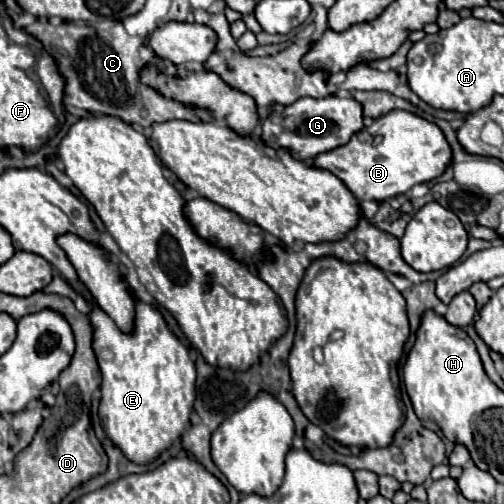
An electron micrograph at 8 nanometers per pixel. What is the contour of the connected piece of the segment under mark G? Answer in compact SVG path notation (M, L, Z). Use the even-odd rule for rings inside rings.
M326 96L326 98L300 98L294 104L286 106L284 112L272 112L264 122L262 140L270 148L288 148L300 160L312 160L322 152L330 152L340 144L348 144L348 140L364 128L362 122L362 104L354 98Z

